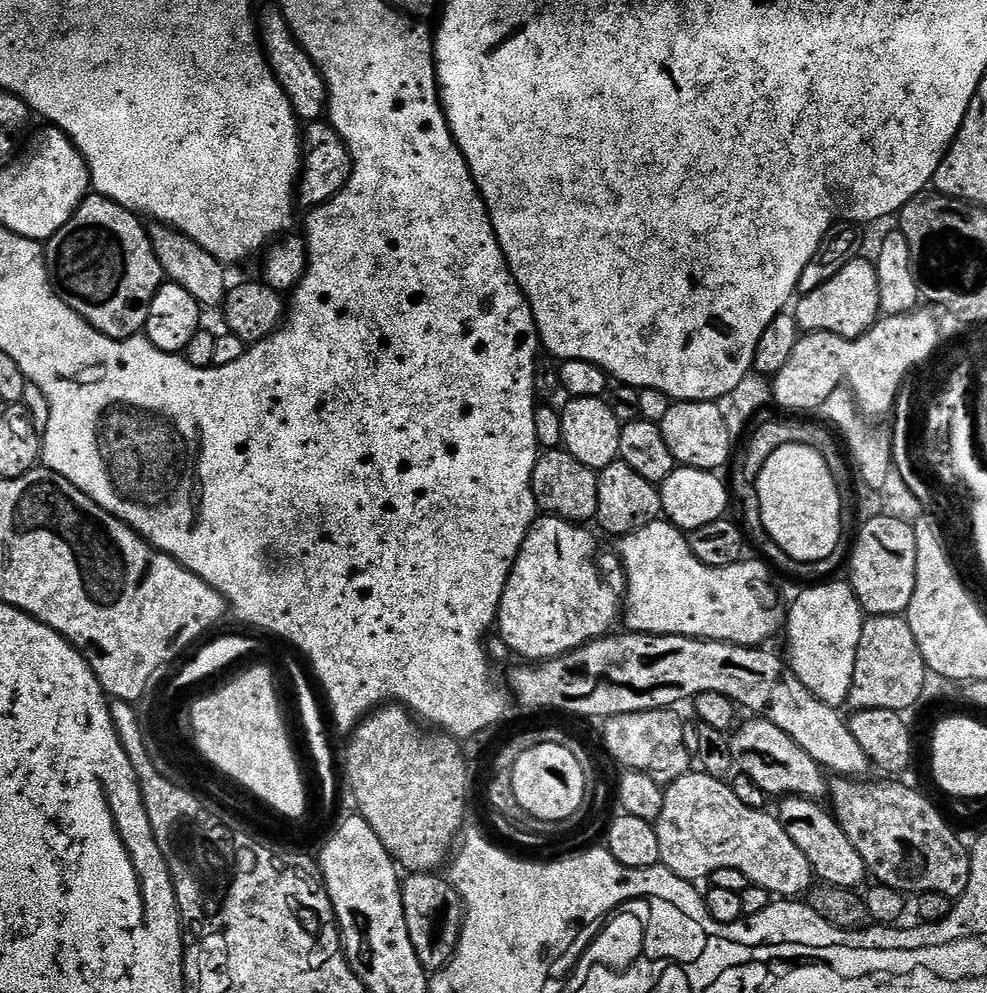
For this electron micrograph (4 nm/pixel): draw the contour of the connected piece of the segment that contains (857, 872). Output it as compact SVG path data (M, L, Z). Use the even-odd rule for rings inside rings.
M802 796L783 797L779 804L776 817L794 844L806 855L813 875L821 883L836 885L839 888L859 889L860 884L868 878L868 871L862 856L854 849L854 844L847 838L835 817L827 809L822 810L819 801Z

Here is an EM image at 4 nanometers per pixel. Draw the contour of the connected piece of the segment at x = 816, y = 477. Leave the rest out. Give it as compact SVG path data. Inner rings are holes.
M781 444L770 458L766 458L766 466L756 476L754 485L761 503L761 518L772 541L792 560L803 564L813 564L837 555L836 547L840 544L840 527L844 520L840 517L842 505L840 491L830 474L830 466L810 446L801 444Z

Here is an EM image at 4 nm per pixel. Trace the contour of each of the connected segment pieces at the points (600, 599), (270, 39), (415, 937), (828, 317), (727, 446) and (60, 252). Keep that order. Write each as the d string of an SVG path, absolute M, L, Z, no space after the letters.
M547 514L537 515L536 523L526 534L526 542L522 542L522 550L518 554L518 558L514 562L514 566L510 570L510 578L506 582L506 590L502 594L502 602L500 609L496 615L496 624L498 625L498 634L505 640L506 646L510 646L516 655L528 662L543 662L553 660L555 656L564 656L568 652L572 652L575 648L580 648L583 644L587 644L589 640L598 640L601 636L609 635L613 631L612 628L622 616L622 600L616 597L616 592L600 577L600 572L596 569L596 540L588 533L587 527L571 524L569 520L563 520L557 516L549 516Z
M269 6L264 13L261 11L258 16L258 24L264 55L268 58L272 73L286 90L286 98L290 98L296 111L297 120L301 122L323 121L328 110L328 87L318 70L318 66L310 58L310 54L306 54L303 46L296 41L296 36L290 30L290 26L280 9Z
M413 872L403 877L400 885L402 894L402 910L406 914L406 930L410 930L410 942L414 942L414 954L418 954L418 962L432 974L445 968L448 961L456 955L456 947L460 941L460 927L464 925L464 904L460 895L447 879L440 874L430 872Z
M871 259L851 260L826 286L818 286L809 296L800 296L794 308L794 315L805 333L829 332L847 340L857 340L872 329L881 315L878 302L878 274Z
M681 400L673 403L672 408L666 410L666 418L662 418L659 426L662 438L666 438L666 446L670 446L670 454L674 454L677 465L697 468L703 472L716 472L724 463L727 465L733 459L731 456L734 435L727 429L716 402Z
M87 195L70 220L46 241L46 259L48 279L62 302L93 328L111 340L128 340L144 332L150 302L154 302L154 294L165 283L166 277L154 254L154 246L150 246L145 221L137 213L123 208L108 196Z

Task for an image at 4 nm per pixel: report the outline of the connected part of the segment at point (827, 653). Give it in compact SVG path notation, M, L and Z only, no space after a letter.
M832 578L827 582L816 582L813 588L804 588L795 600L791 601L790 608L786 612L786 632L788 628L788 656L786 663L792 669L792 673L826 706L837 710L843 709L848 702L850 686L854 682L854 658L858 658L858 642L862 642L862 626L866 619L866 613L860 607L858 598L854 594L851 583L844 584L840 578Z

